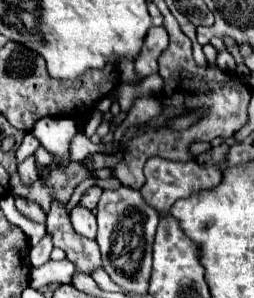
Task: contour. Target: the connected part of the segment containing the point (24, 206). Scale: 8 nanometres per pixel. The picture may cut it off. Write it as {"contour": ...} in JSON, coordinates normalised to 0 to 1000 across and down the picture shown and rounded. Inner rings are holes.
{"contour":[[[63,658],[63,698],[87,725],[118,732],[126,745],[157,745],[173,752],[173,732],[181,732],[181,711],[157,698],[157,685],[142,685],[134,671],[110,671],[110,664],[87,664],[87,658]]]}

